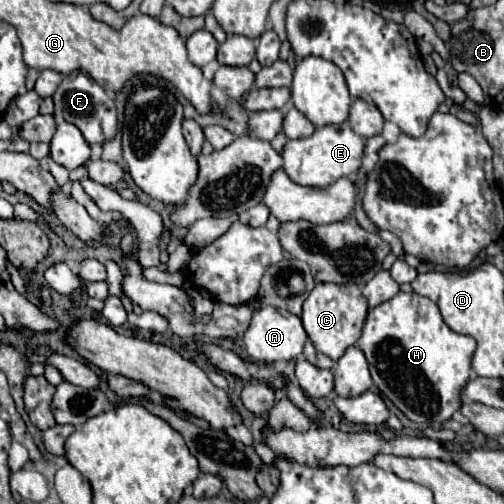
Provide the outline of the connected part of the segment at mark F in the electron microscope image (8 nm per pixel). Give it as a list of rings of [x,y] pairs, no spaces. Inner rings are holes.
[[[71,73],[63,77],[61,85],[53,95],[53,101],[55,101],[55,117],[63,117],[65,121],[73,123],[83,133],[83,139],[89,145],[103,145],[105,141],[111,141],[115,137],[117,133],[115,101],[87,73]]]

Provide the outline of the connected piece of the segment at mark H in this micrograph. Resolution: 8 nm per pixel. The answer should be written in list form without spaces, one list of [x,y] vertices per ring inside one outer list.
[[[397,293],[387,303],[369,309],[357,345],[369,361],[373,383],[409,421],[441,425],[459,411],[461,393],[471,375],[475,339],[451,331],[431,299]]]

